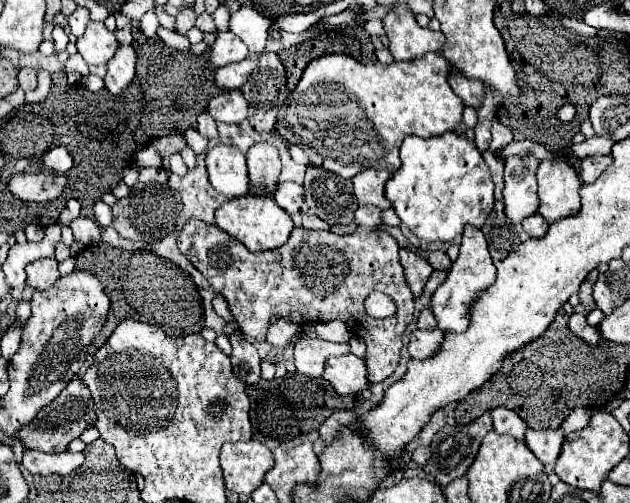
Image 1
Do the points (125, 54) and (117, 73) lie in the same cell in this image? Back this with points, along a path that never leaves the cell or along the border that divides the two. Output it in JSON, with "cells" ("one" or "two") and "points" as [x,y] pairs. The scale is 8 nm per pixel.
{"cells":"one","points":[[115,64]]}

